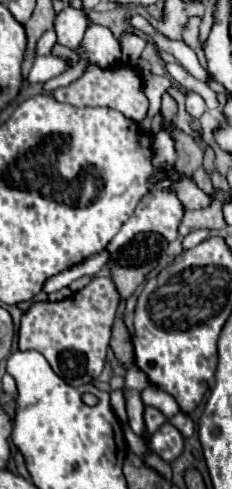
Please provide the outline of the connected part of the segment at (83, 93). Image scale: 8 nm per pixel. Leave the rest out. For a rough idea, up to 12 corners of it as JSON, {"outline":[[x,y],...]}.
{"outline":[[128,62],[88,64],[58,102],[108,106],[140,122],[148,110],[142,78]]}

